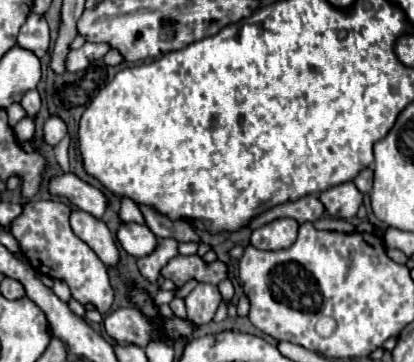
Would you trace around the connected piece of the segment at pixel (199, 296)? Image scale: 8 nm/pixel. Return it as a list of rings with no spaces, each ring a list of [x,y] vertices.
[[[198,284],[186,296],[186,316],[198,326],[212,322],[218,306],[222,302],[220,290],[214,284]]]

